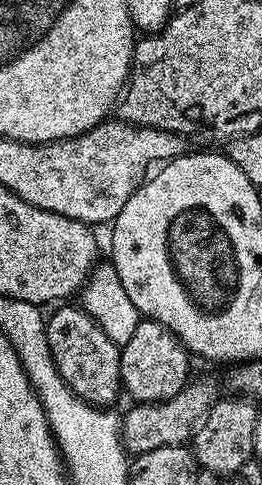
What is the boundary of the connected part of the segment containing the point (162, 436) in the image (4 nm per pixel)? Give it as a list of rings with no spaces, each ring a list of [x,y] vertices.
[[[190,380],[179,395],[166,401],[142,401],[130,404],[130,409],[123,413],[121,420],[121,439],[125,452],[129,455],[159,451],[159,447],[185,445],[205,422],[206,415],[213,404],[219,400],[219,392],[209,381]]]

